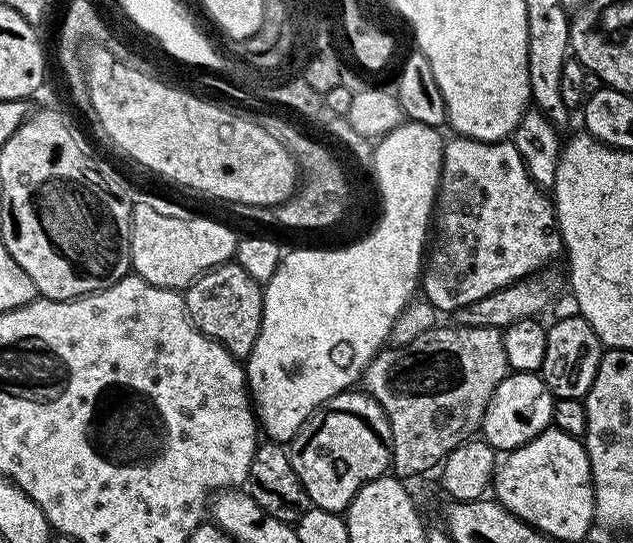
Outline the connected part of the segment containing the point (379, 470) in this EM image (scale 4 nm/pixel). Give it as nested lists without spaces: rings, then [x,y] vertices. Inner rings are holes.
[[[352,388],[333,396],[312,412],[305,420],[305,424],[301,424],[299,431],[291,437],[287,455],[293,464],[293,472],[297,472],[297,480],[305,484],[305,492],[312,507],[343,514],[361,487],[369,484],[369,480],[384,477],[392,469],[390,441],[389,420],[381,404],[377,404],[377,400],[373,400],[362,389]]]

